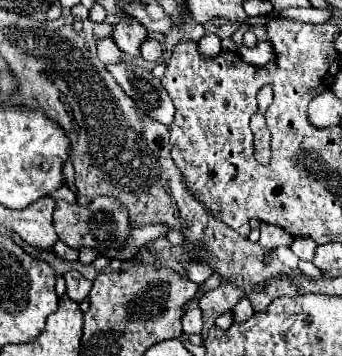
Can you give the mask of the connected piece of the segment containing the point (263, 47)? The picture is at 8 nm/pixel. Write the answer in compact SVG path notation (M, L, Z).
M257 42L255 48L248 48L243 44L239 46L237 53L242 60L250 65L265 66L274 60L274 50L269 42Z

